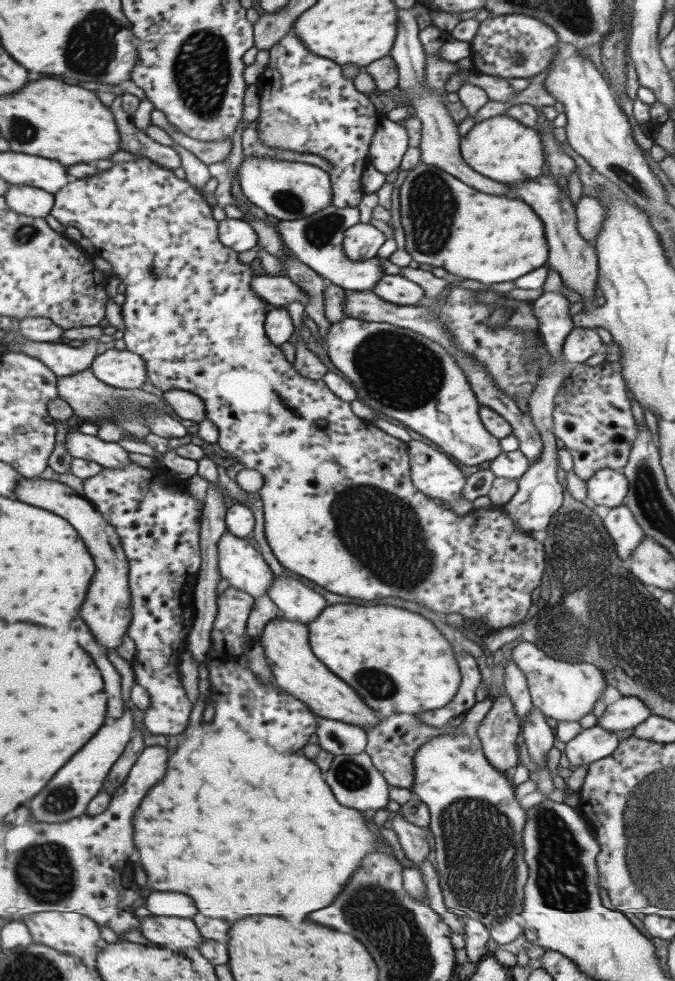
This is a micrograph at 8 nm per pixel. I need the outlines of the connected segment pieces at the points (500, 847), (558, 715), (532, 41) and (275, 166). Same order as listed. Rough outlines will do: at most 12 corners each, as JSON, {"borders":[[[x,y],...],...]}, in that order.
{"borders":[[[476,734],[411,758],[451,914],[521,915],[525,809]],[[529,642],[510,658],[532,707],[578,722],[607,688],[601,669],[555,660]],[[490,16],[470,70],[502,79],[546,71],[561,45],[547,24]],[[244,157],[234,173],[245,198],[277,220],[331,202],[313,164]]]}

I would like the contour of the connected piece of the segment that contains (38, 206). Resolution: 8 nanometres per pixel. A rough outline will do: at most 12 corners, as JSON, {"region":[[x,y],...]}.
{"region":[[9,184],[2,196],[13,212],[45,218],[53,194]]}

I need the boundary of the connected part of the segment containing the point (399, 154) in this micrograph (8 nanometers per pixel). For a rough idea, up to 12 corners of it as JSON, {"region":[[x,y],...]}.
{"region":[[379,117],[367,148],[383,174],[397,170],[407,147],[403,125]]}

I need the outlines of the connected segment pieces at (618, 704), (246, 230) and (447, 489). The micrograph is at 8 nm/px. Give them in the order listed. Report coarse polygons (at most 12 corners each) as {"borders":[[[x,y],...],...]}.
{"borders":[[[635,697],[605,706],[595,725],[611,732],[635,728],[649,716]],[[243,219],[219,221],[221,244],[238,253],[257,244],[257,233]],[[407,443],[418,492],[457,515],[471,511],[466,478],[443,451]]]}

